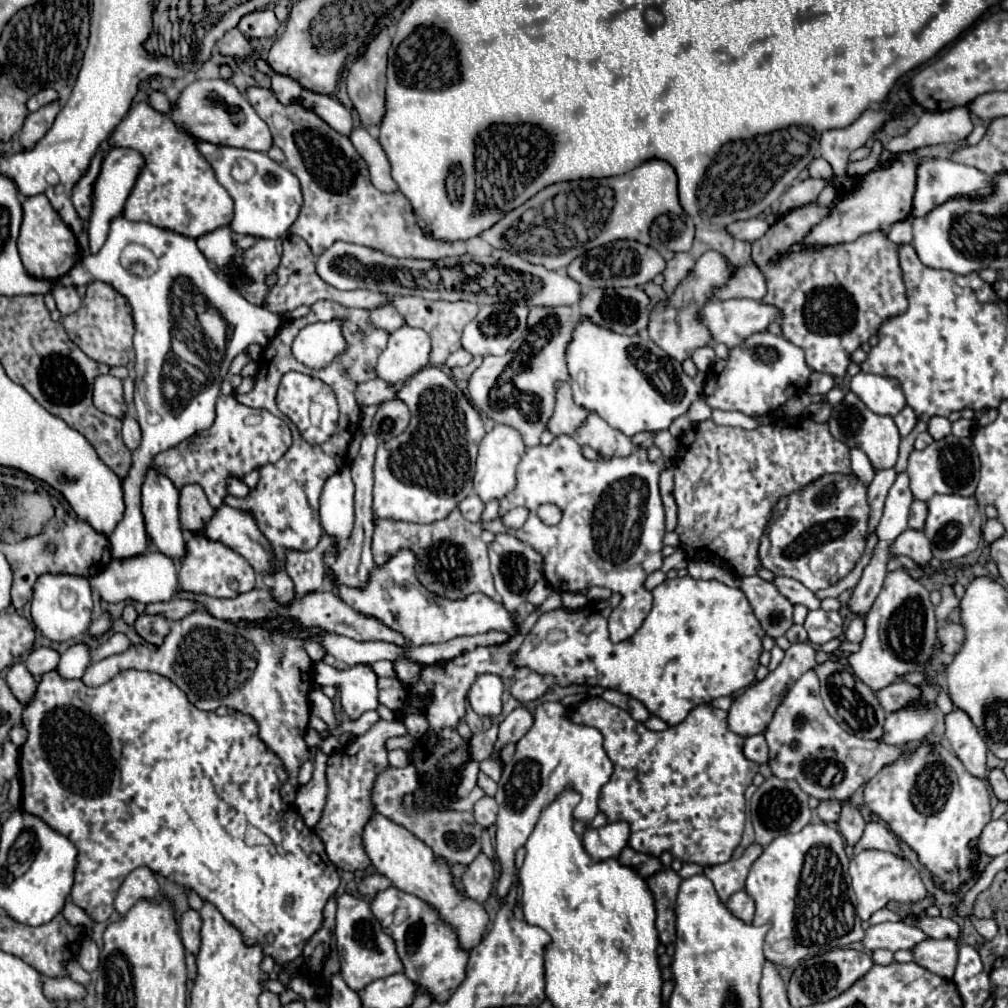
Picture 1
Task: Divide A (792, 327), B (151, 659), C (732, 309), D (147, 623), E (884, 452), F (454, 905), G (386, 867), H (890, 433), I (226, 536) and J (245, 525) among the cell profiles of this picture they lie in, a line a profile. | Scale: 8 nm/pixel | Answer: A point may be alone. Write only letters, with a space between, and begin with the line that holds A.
A
B
C
D
E H
F G
I J

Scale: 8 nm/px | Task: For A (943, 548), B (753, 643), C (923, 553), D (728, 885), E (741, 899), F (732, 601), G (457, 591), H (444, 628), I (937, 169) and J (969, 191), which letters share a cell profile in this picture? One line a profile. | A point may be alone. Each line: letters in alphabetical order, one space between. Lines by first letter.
A
B F
C
D
E
G
H
I J

